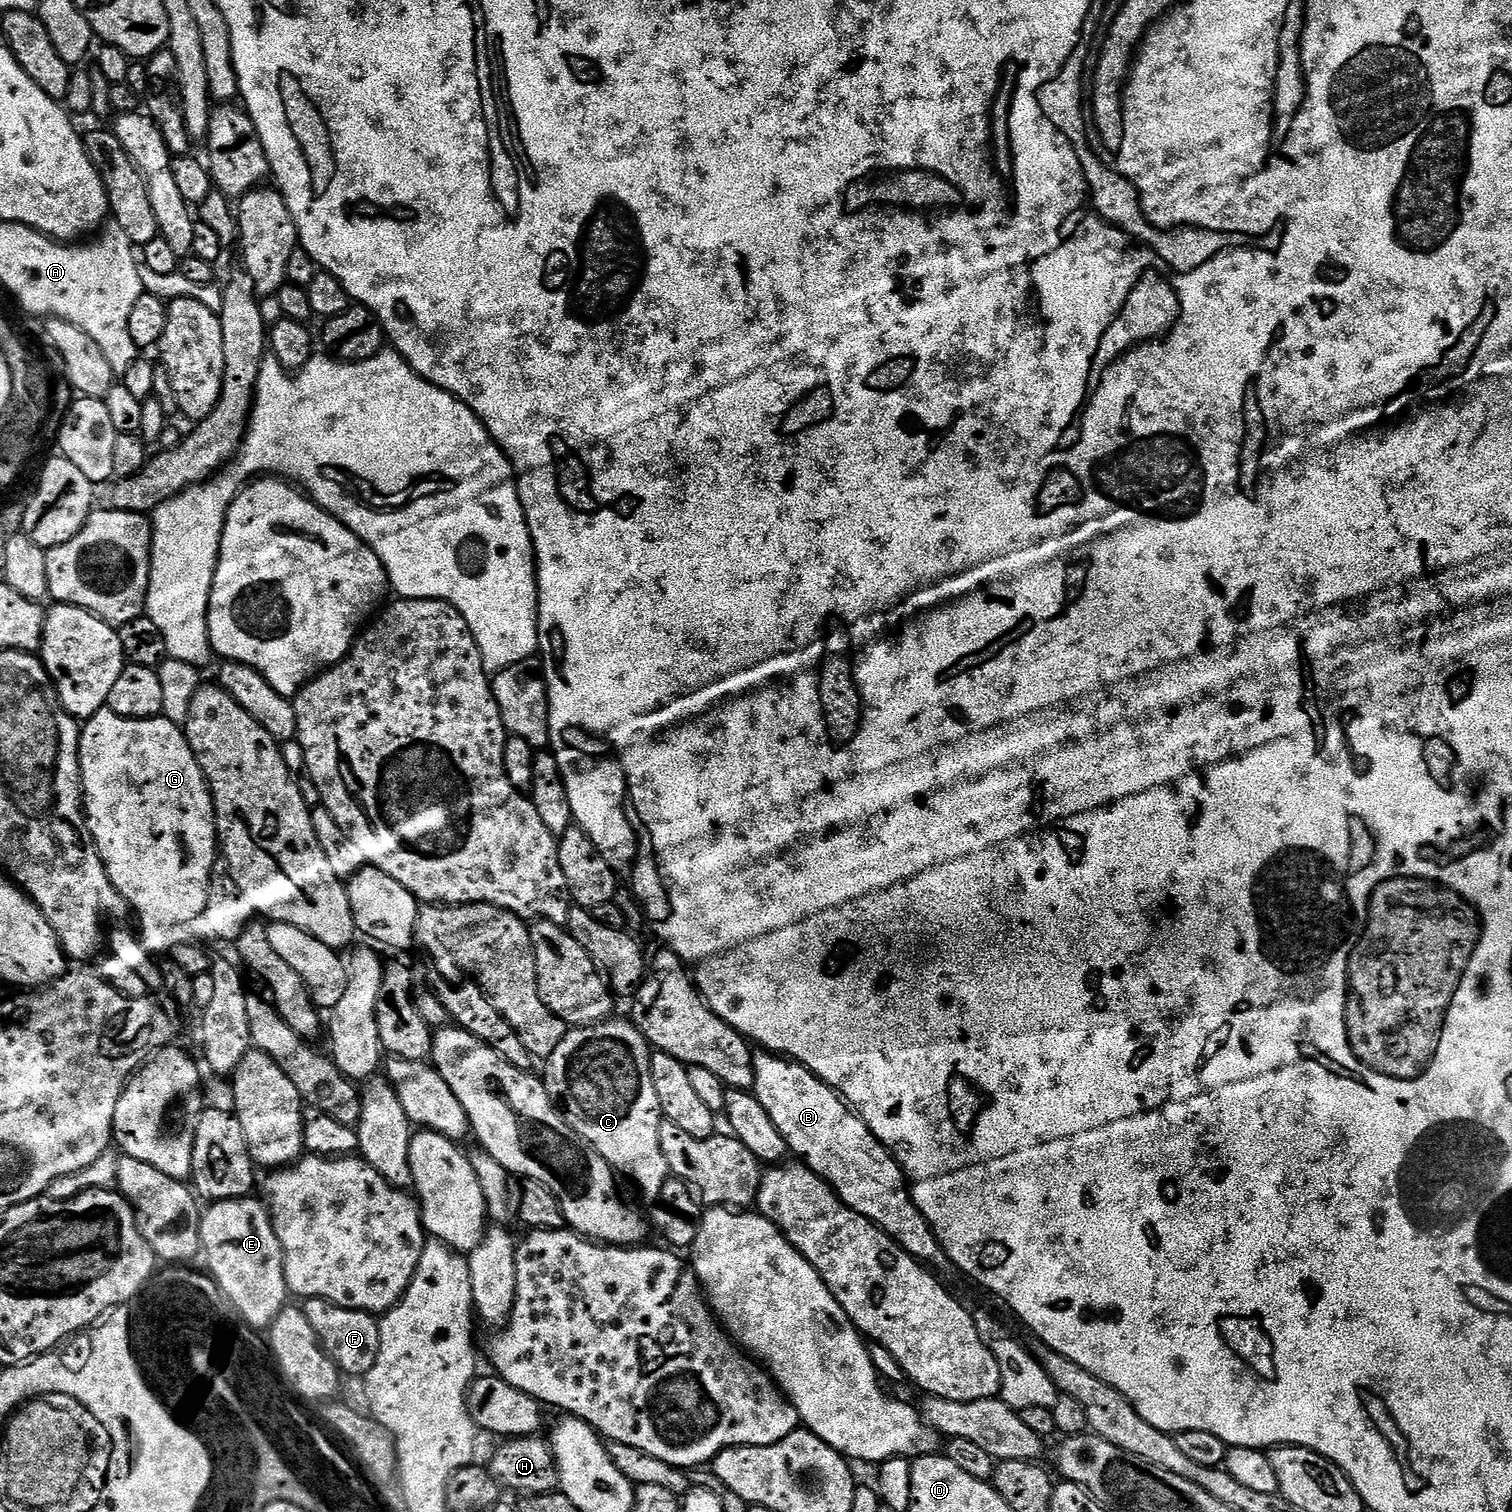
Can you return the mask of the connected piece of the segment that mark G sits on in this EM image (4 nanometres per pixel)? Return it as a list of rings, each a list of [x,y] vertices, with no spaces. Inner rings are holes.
[[[108,707],[95,712],[80,730],[80,786],[84,793],[84,814],[88,817],[88,832],[96,844],[98,854],[104,863],[106,874],[110,882],[128,901],[128,907],[140,919],[139,935],[142,937],[145,948],[149,952],[159,953],[160,939],[171,928],[180,928],[183,924],[195,925],[201,914],[206,910],[208,897],[208,883],[212,867],[218,859],[218,837],[216,834],[216,811],[212,805],[212,793],[208,790],[208,782],[204,779],[202,770],[190,750],[188,740],[185,738],[181,725],[168,721],[165,718],[154,720],[127,720],[114,714]]]

